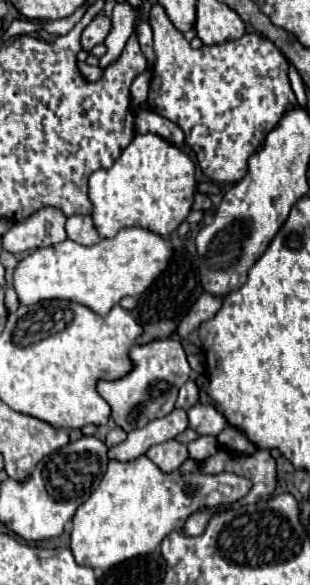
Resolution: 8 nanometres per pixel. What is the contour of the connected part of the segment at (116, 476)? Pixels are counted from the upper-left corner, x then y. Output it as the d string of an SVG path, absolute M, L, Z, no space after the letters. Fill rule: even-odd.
M146 455L120 463L120 461L110 461L108 469L98 485L98 489L84 501L78 511L74 513L74 527L70 533L70 551L76 559L78 565L86 565L92 569L110 569L130 557L138 557L142 553L152 553L160 541L170 533L170 531L180 531L182 525L186 523L186 517L190 513L202 509L204 505L208 507L224 507L238 499L242 499L250 491L250 481L246 477L238 477L234 473L220 473L220 475L204 475L204 473L172 473L166 475L162 473Z

